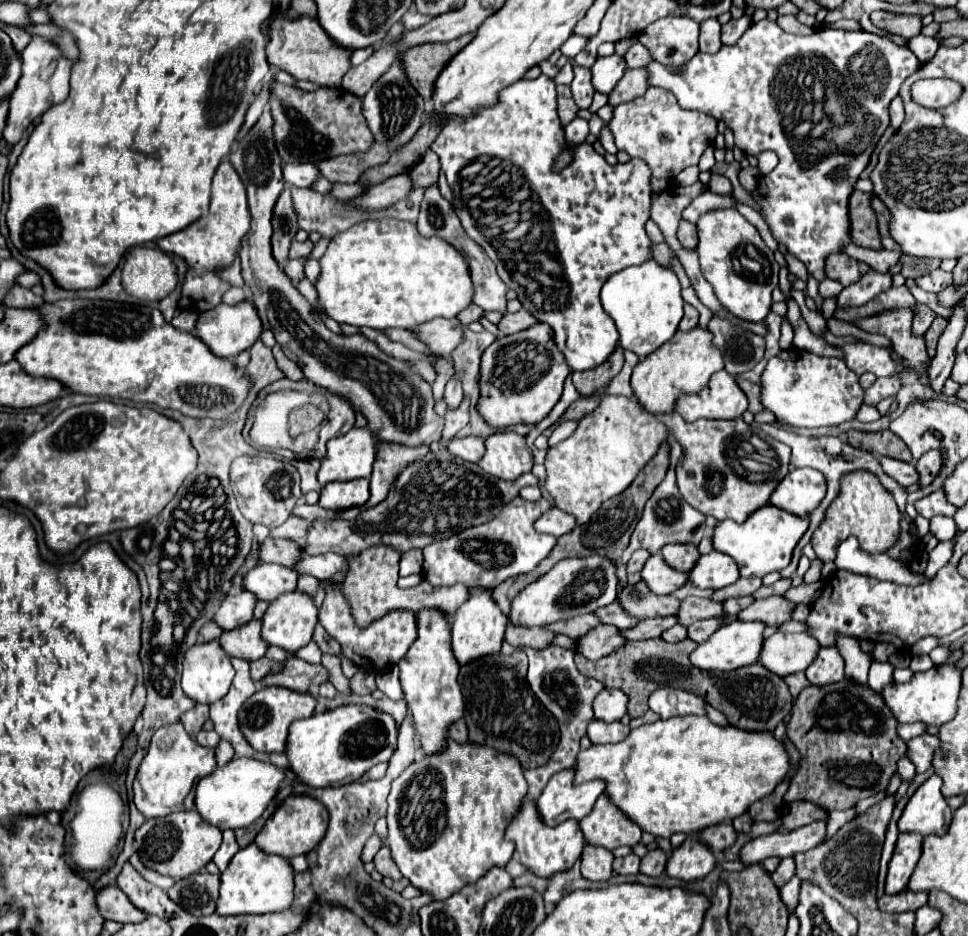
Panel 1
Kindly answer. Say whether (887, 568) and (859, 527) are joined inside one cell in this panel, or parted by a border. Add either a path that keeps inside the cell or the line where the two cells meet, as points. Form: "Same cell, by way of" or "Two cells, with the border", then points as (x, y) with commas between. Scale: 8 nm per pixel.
Two cells, with the border (834, 562), (837, 557), (838, 547), (850, 537), (855, 537), (859, 541), (859, 546), (869, 554), (888, 555)

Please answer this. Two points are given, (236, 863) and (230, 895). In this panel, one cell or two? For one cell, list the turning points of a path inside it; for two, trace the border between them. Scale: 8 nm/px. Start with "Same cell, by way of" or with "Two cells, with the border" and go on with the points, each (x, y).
Same cell, by way of (227, 895)

